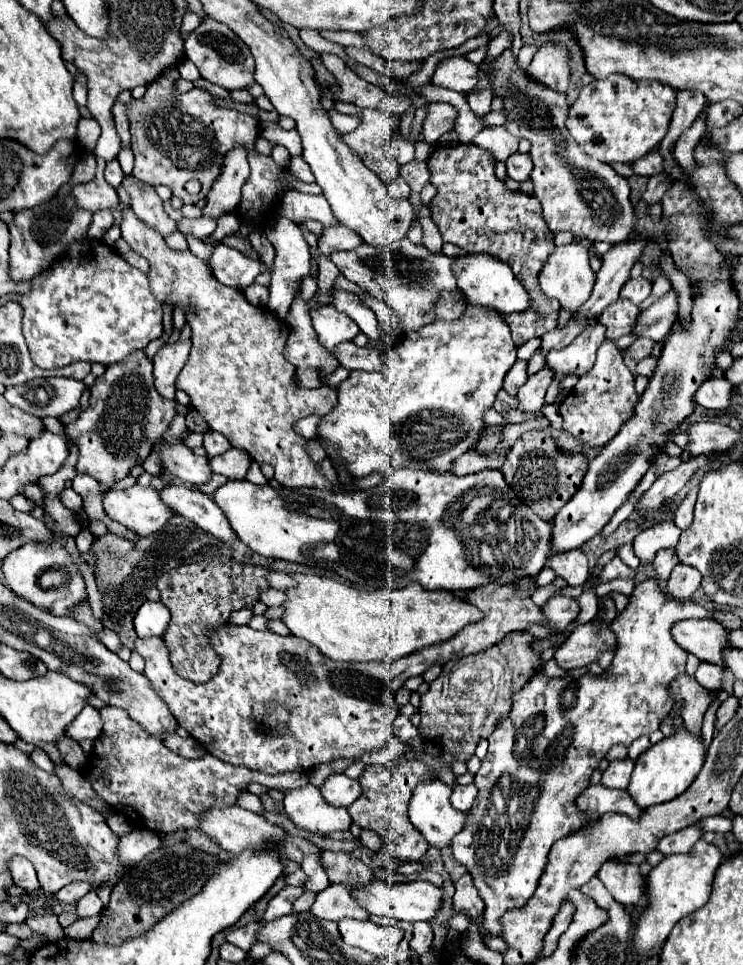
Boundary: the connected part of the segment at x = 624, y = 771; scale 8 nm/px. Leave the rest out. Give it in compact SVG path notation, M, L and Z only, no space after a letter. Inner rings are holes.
M630 759L612 761L610 767L602 773L602 785L616 787L616 789L626 789L628 783L630 783L633 769L634 763Z

